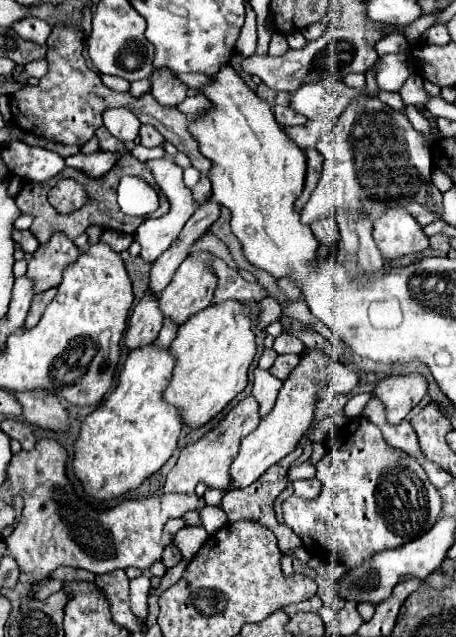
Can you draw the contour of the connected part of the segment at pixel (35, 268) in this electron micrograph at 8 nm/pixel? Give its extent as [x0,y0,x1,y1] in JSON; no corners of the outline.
[27,234,79,292]

